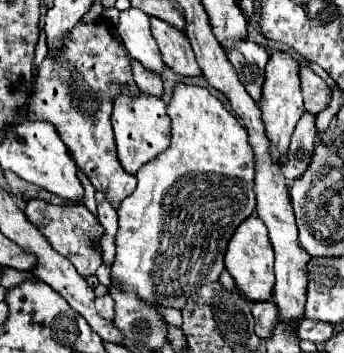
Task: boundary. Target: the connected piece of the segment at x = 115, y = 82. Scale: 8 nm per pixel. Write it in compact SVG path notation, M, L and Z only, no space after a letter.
M80 21L68 35L68 43L60 47L60 55L48 53L42 65L38 67L38 77L34 83L34 91L30 95L30 103L26 109L26 115L30 121L46 121L52 123L54 129L58 131L60 139L68 145L70 155L74 157L78 169L90 179L96 191L102 191L106 195L106 201L116 209L120 207L122 199L128 197L136 189L136 177L128 175L116 157L116 143L114 143L114 131L110 125L110 115L112 115L112 103L118 95L128 93L128 95L138 95L136 81L132 77L132 65L130 57L124 51L124 47L118 43L118 39L112 33L112 25L108 21L98 21L98 23L84 23Z

